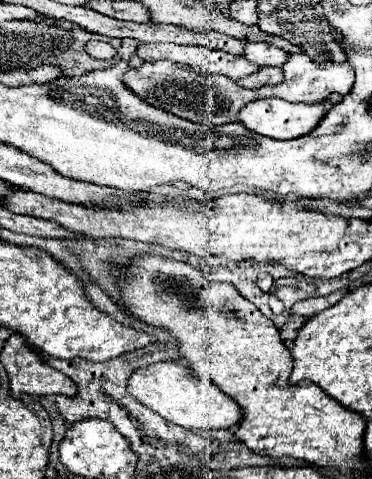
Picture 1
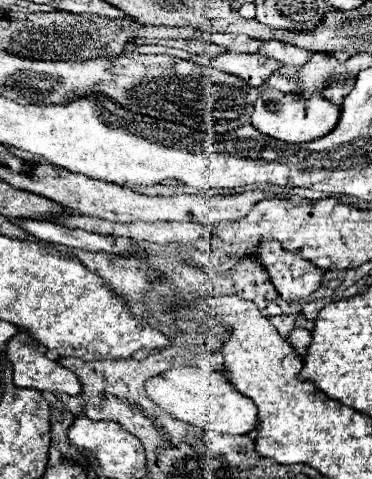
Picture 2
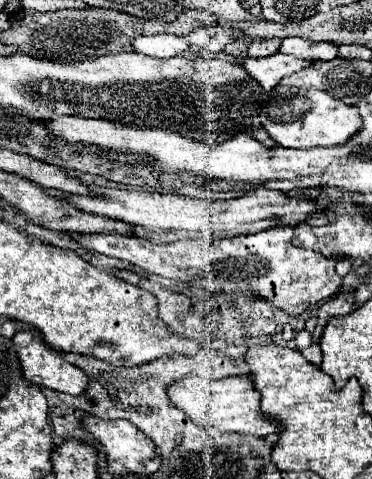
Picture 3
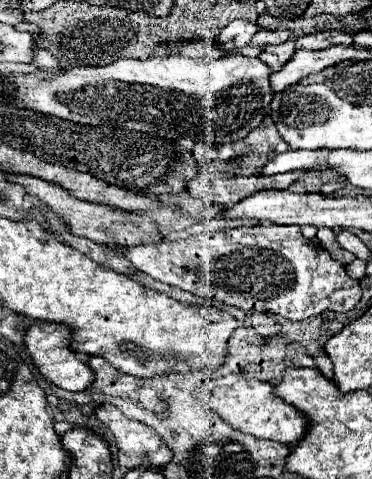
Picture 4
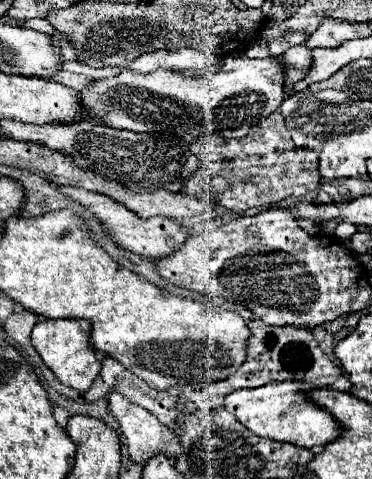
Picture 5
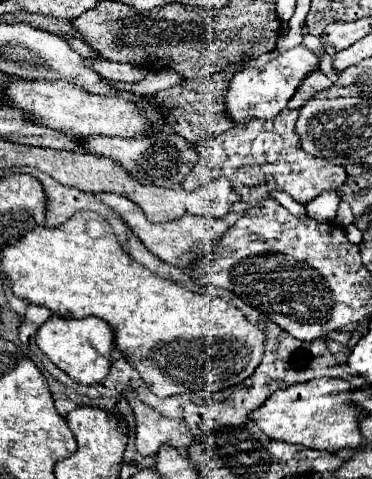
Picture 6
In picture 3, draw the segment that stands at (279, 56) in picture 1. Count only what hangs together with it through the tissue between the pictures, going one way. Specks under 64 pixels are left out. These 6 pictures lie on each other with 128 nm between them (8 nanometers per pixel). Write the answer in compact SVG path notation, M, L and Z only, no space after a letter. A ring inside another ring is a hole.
M284 38L280 44L280 52L296 56L296 58L304 58L304 60L332 60L338 54L338 46L328 42Z

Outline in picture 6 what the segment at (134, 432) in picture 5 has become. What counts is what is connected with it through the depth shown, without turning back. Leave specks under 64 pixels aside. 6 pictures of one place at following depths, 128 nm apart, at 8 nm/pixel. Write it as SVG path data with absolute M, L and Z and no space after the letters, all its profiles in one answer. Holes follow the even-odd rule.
M128 390L124 392L124 398L128 400L136 418L136 450L142 456L156 456L164 444L172 448L188 448L192 444L192 436L184 422L162 416L136 400L136 396L132 396Z

